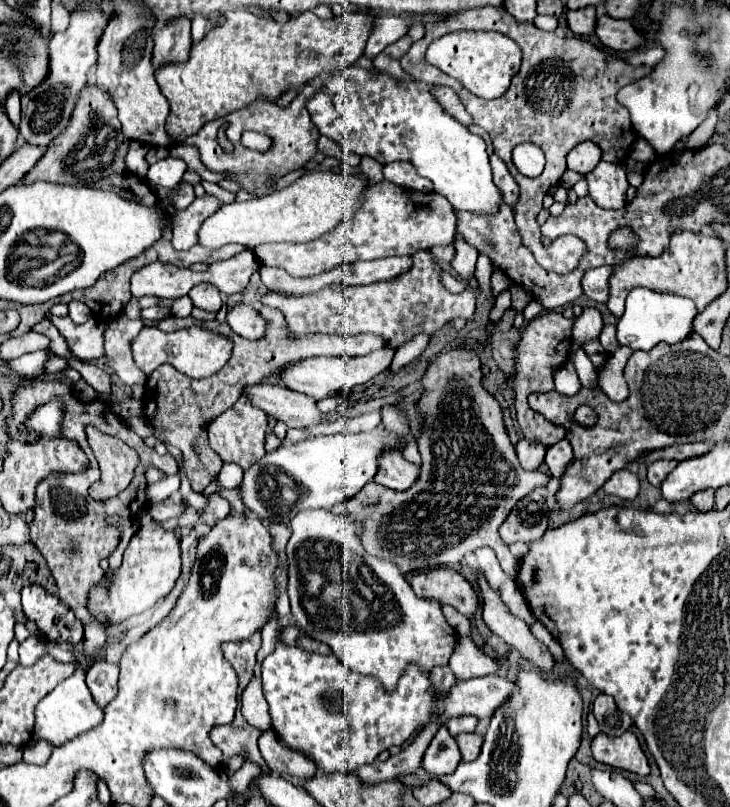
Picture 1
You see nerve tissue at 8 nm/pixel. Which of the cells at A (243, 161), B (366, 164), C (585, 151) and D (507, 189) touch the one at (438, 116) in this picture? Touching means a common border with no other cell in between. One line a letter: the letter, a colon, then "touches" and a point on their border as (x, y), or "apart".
A: touches (309, 114)
B: touches (373, 159)
C: apart
D: touches (492, 179)

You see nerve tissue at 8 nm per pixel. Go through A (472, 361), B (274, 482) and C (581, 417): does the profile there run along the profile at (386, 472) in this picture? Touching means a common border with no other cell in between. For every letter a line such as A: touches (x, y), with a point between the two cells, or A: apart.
A: touches (397, 490)
B: touches (378, 459)
C: apart

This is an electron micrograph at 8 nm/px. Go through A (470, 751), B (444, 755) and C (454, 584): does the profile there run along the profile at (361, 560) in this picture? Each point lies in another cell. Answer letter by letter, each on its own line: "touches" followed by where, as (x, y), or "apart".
A: apart
B: apart
C: touches (419, 596)

